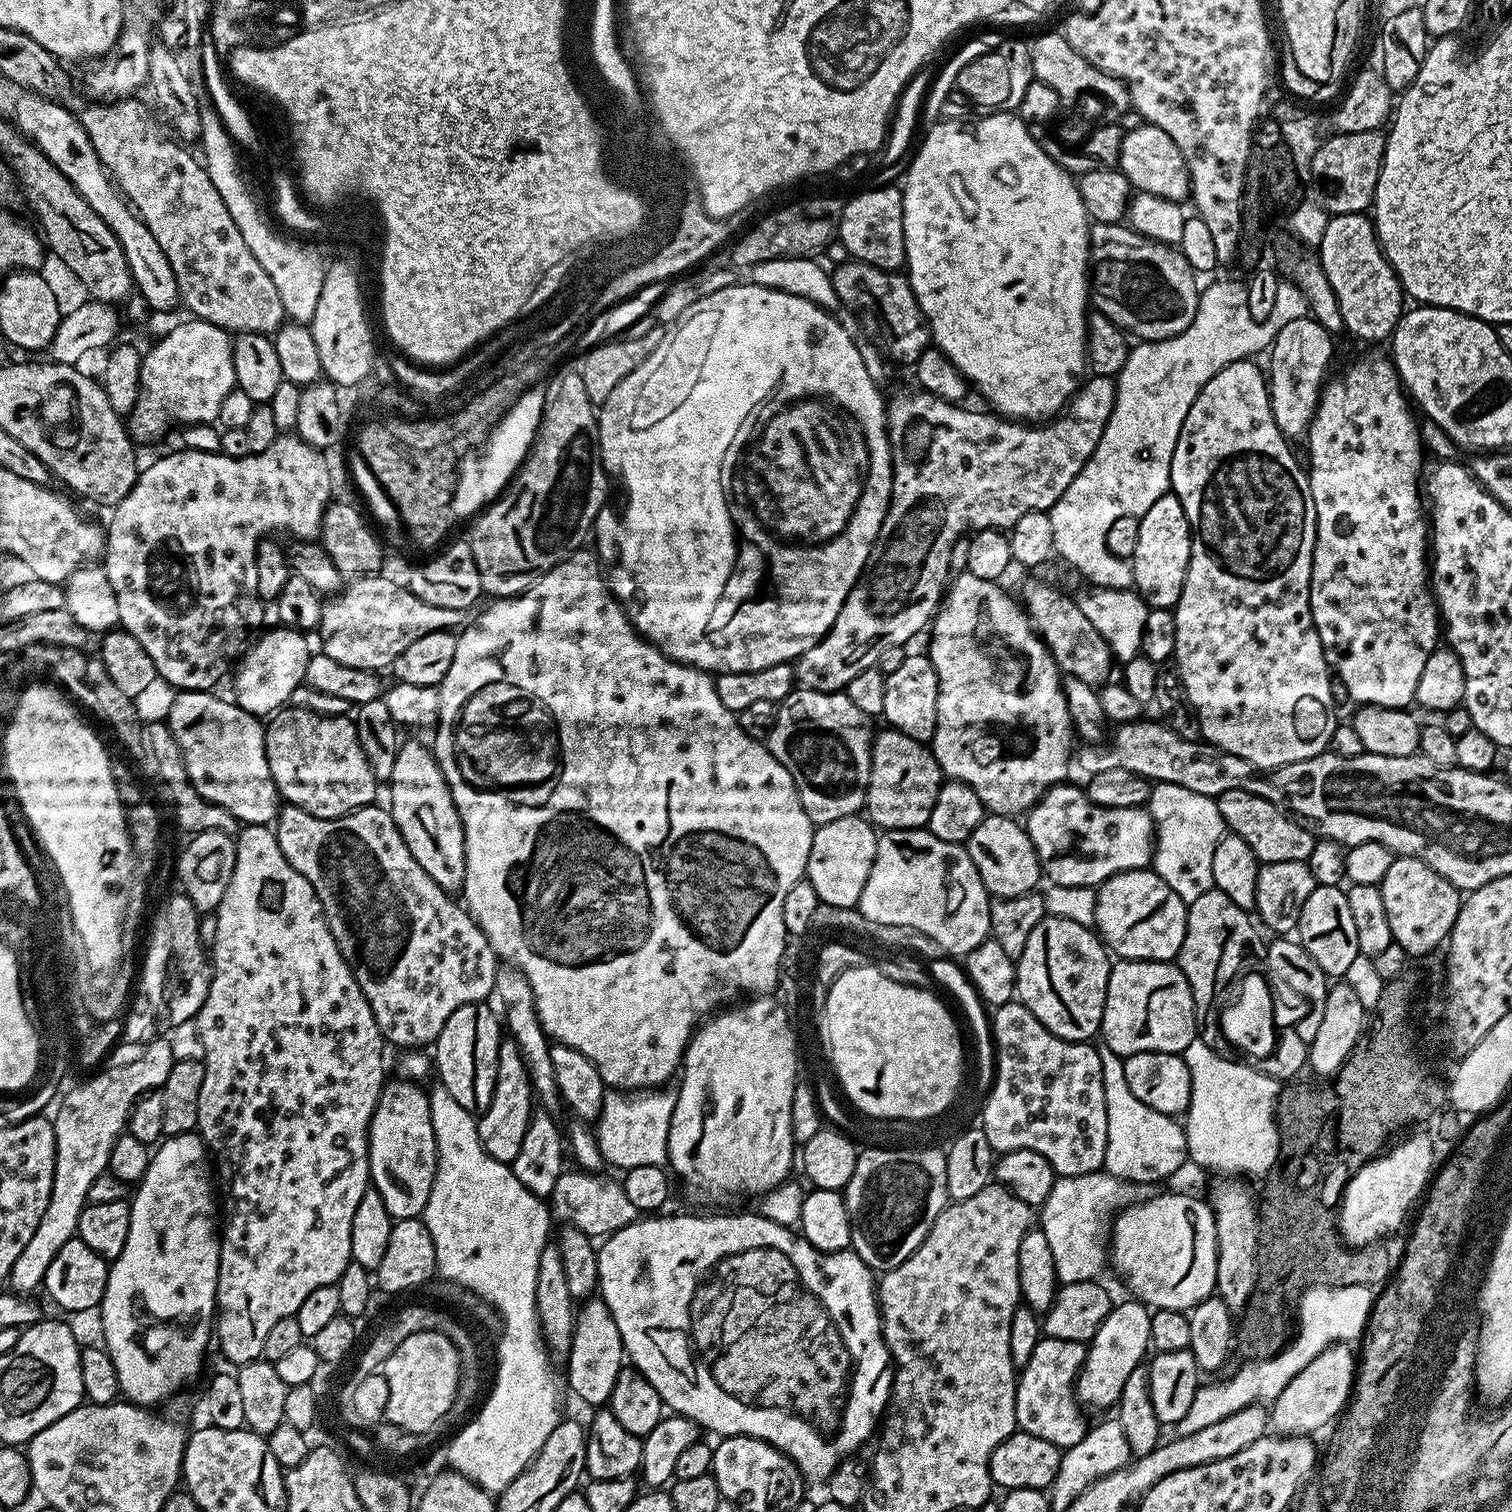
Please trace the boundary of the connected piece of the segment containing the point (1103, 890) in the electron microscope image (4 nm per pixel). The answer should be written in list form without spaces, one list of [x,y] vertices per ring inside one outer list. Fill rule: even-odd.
[[[1139,868],[1114,874],[1099,885],[1096,900],[1095,927],[1119,959],[1172,962],[1179,957],[1182,938],[1186,938],[1188,905],[1156,871]]]

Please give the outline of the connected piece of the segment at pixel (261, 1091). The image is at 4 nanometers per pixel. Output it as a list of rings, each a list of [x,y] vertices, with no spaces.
[[[246,824],[237,831],[236,842],[236,861],[234,862],[234,874],[230,878],[230,886],[226,886],[226,894],[222,894],[222,902],[217,906],[214,919],[216,919],[216,933],[210,940],[210,963],[212,966],[212,981],[210,990],[206,994],[206,1002],[202,1002],[202,1010],[194,1021],[196,1032],[200,1035],[200,1044],[204,1047],[204,1056],[202,1063],[204,1066],[204,1081],[202,1082],[202,1094],[198,1094],[198,1122],[196,1127],[198,1135],[204,1140],[204,1146],[208,1149],[211,1159],[214,1161],[215,1171],[218,1173],[218,1180],[224,1183],[224,1192],[228,1195],[228,1221],[223,1221],[222,1235],[220,1237],[220,1265],[218,1266],[218,1290],[216,1291],[216,1306],[218,1315],[214,1320],[214,1336],[220,1340],[220,1352],[229,1360],[233,1366],[249,1364],[254,1360],[259,1360],[264,1355],[262,1345],[266,1343],[266,1334],[274,1327],[277,1322],[282,1322],[282,1318],[290,1318],[296,1315],[296,1311],[306,1302],[306,1297],[318,1290],[318,1286],[330,1286],[336,1283],[336,1279],[346,1270],[346,1266],[353,1263],[352,1251],[350,1250],[350,1226],[354,1226],[354,1210],[358,1210],[358,1202],[362,1202],[362,1194],[370,1187],[370,1177],[368,1175],[368,1127],[372,1121],[372,1115],[376,1109],[376,1103],[380,1097],[380,1092],[384,1089],[386,1075],[384,1076],[384,1048],[386,1041],[378,1030],[378,1022],[374,1022],[374,1014],[370,1010],[370,1002],[362,994],[350,966],[342,958],[338,950],[338,942],[334,942],[334,934],[330,934],[330,926],[324,917],[324,907],[322,902],[318,902],[318,894],[314,894],[314,886],[286,862],[286,854],[276,841],[276,833],[267,824]]]

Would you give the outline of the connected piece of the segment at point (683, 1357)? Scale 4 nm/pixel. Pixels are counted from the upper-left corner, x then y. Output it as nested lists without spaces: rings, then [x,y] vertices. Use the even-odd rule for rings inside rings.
[[[732,1212],[729,1216],[652,1214],[618,1229],[599,1245],[596,1253],[600,1279],[598,1296],[606,1302],[610,1314],[614,1314],[614,1322],[618,1326],[618,1334],[622,1334],[624,1351],[631,1367],[637,1368],[648,1379],[650,1386],[658,1390],[665,1405],[675,1415],[692,1420],[705,1433],[717,1432],[717,1437],[720,1438],[758,1438],[783,1452],[804,1475],[805,1481],[824,1482],[831,1472],[836,1471],[837,1464],[859,1453],[856,1451],[859,1450],[860,1444],[866,1443],[868,1439],[871,1441],[877,1435],[878,1425],[892,1396],[894,1361],[888,1353],[884,1331],[880,1325],[878,1280],[873,1269],[869,1268],[866,1262],[862,1262],[857,1252],[819,1252],[791,1227],[770,1222],[766,1217],[752,1212]]]

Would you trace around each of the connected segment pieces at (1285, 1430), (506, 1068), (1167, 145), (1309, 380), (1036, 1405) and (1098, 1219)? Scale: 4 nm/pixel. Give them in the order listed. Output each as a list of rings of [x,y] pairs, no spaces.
[[[1347,1343],[1330,1345],[1310,1366],[1304,1367],[1271,1403],[1269,1421],[1273,1431],[1284,1436],[1305,1436],[1319,1428],[1327,1429],[1343,1413],[1351,1395],[1358,1367],[1357,1357]]]
[[[511,1038],[501,1039],[494,1098],[488,1109],[479,1117],[476,1126],[478,1138],[482,1142],[486,1154],[490,1154],[490,1158],[494,1158],[498,1162],[511,1165],[522,1146],[522,1138],[526,1134],[528,1123],[532,1120],[533,1111],[534,1091],[529,1080],[527,1066],[520,1056],[519,1046]]]
[[[1137,123],[1137,128],[1128,128],[1122,138],[1120,151],[1120,173],[1132,183],[1136,192],[1161,196],[1167,200],[1184,202],[1192,191],[1190,174],[1182,150],[1174,146],[1174,138],[1166,130],[1158,130],[1153,124]]]
[[[1305,318],[1286,322],[1270,345],[1272,365],[1267,365],[1268,395],[1272,398],[1272,413],[1278,430],[1285,438],[1303,437],[1312,425],[1316,403],[1326,383],[1324,371],[1332,360],[1333,337],[1316,319]]]
[[[1044,1336],[1034,1348],[1030,1362],[1019,1369],[1016,1382],[1016,1426],[1019,1431],[1034,1434],[1055,1448],[1065,1450],[1081,1442],[1090,1429],[1078,1403],[1074,1385],[1084,1364],[1085,1345]]]
[[[1103,1170],[1081,1176],[1059,1177],[1050,1190],[1050,1198],[1046,1198],[1038,1212],[1039,1227],[1044,1229],[1046,1242],[1050,1242],[1050,1254],[1054,1254],[1057,1281],[1060,1284],[1073,1284],[1096,1280],[1104,1264],[1106,1268],[1110,1260],[1106,1245],[1117,1211],[1145,1199],[1145,1196],[1145,1189],[1141,1185],[1120,1180]]]

